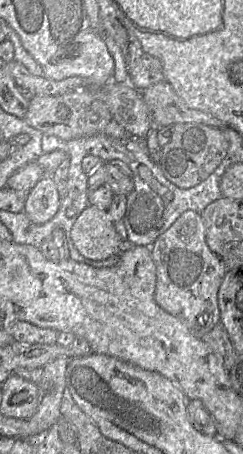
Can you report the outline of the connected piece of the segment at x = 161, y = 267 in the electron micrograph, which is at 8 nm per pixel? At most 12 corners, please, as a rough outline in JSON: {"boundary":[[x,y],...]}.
{"boundary":[[201,213],[150,249],[155,298],[201,339],[221,322],[227,272]]}

